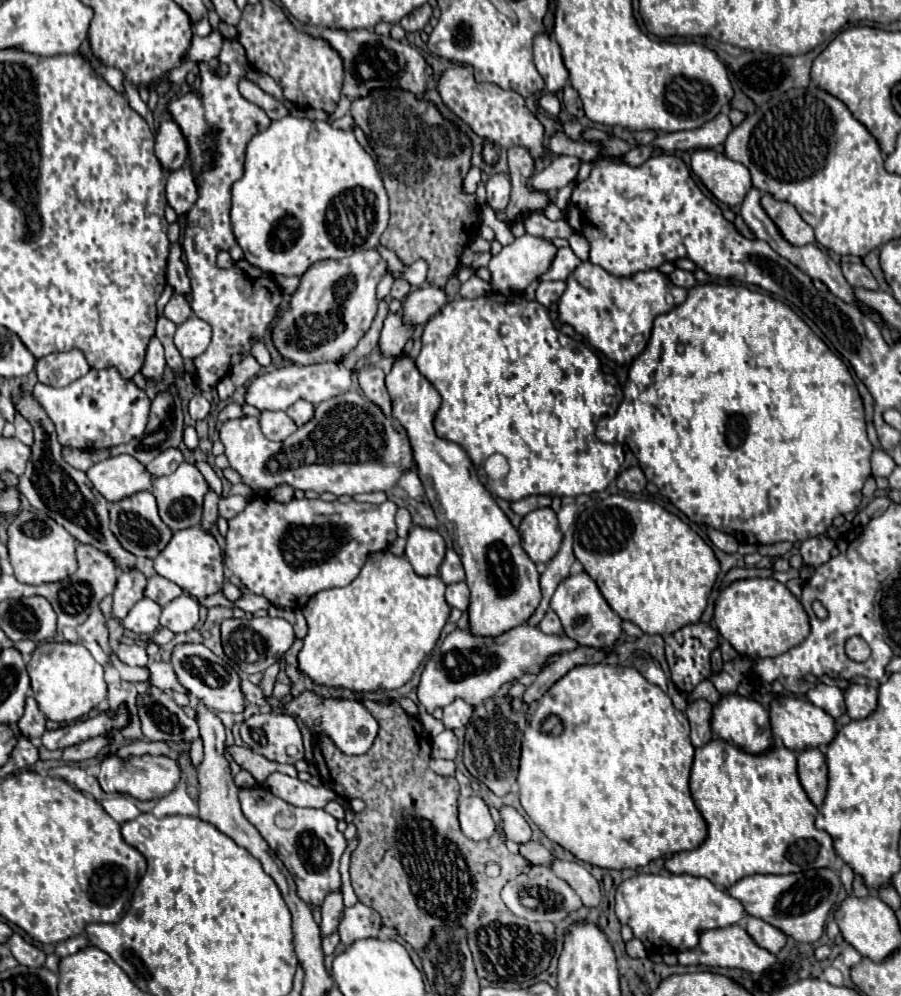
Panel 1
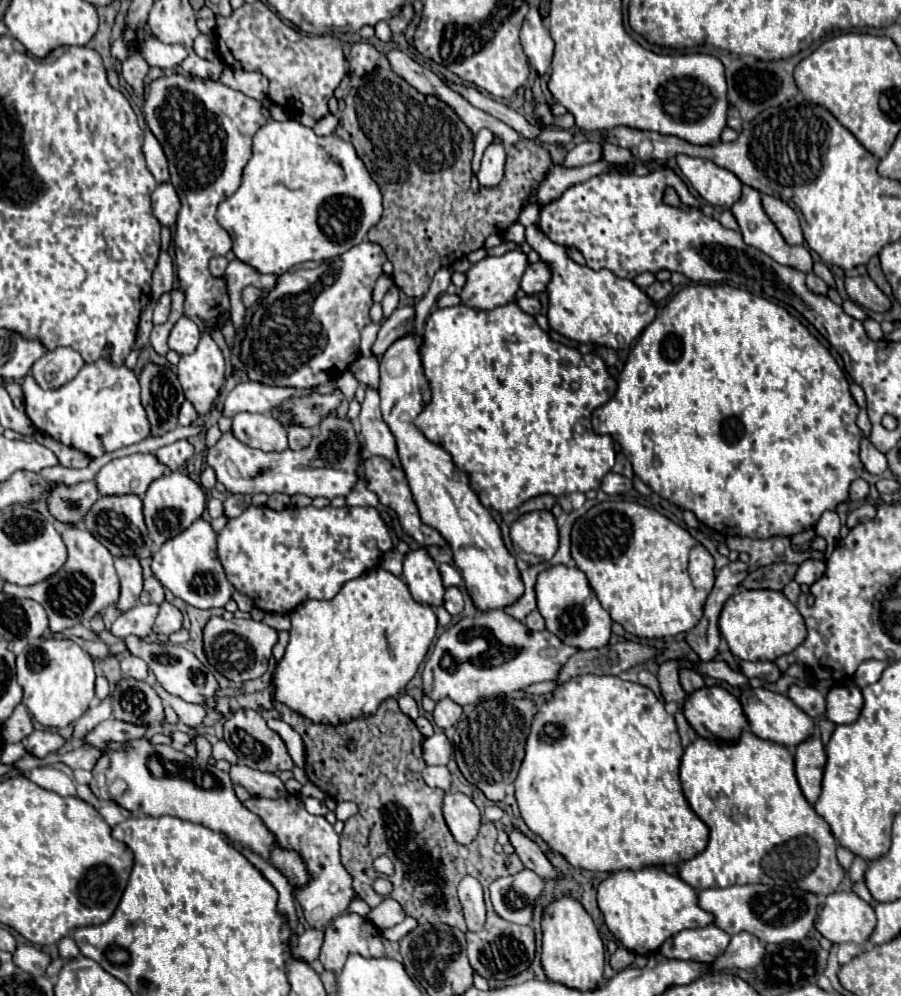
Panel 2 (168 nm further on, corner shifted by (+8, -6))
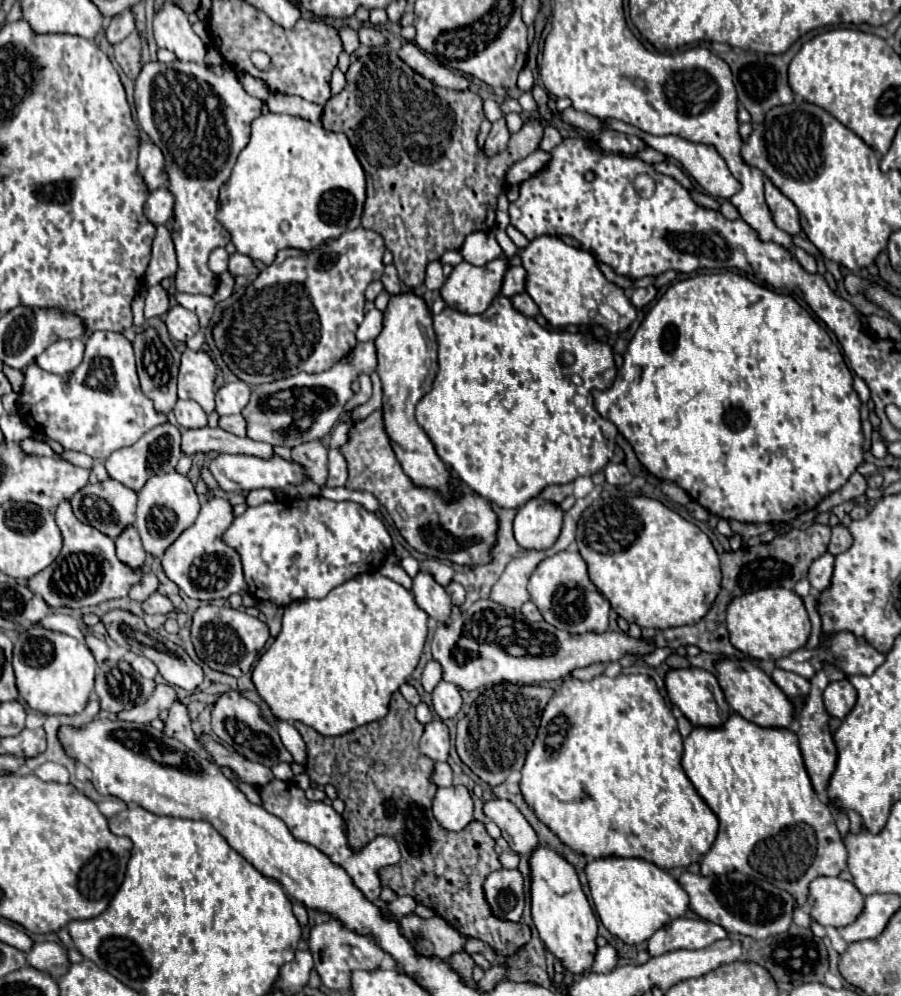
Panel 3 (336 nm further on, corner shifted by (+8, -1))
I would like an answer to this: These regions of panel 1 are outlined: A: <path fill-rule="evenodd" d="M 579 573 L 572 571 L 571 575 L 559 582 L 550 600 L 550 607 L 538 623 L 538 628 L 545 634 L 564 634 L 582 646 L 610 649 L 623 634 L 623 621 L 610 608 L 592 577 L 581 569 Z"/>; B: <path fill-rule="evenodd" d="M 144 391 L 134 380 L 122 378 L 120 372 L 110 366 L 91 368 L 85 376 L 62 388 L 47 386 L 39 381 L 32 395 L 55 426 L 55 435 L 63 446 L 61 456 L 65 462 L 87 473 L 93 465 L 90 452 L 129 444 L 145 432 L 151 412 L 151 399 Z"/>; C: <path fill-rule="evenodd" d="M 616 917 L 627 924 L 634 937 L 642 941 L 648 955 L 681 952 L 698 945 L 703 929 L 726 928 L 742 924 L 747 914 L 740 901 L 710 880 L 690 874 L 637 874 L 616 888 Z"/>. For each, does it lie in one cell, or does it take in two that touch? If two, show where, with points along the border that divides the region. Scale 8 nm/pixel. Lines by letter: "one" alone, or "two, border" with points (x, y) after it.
A: two, border (549, 609), (557, 616), (564, 633)
B: two, border (63, 447), (78, 447), (85, 449), (89, 453)
C: one

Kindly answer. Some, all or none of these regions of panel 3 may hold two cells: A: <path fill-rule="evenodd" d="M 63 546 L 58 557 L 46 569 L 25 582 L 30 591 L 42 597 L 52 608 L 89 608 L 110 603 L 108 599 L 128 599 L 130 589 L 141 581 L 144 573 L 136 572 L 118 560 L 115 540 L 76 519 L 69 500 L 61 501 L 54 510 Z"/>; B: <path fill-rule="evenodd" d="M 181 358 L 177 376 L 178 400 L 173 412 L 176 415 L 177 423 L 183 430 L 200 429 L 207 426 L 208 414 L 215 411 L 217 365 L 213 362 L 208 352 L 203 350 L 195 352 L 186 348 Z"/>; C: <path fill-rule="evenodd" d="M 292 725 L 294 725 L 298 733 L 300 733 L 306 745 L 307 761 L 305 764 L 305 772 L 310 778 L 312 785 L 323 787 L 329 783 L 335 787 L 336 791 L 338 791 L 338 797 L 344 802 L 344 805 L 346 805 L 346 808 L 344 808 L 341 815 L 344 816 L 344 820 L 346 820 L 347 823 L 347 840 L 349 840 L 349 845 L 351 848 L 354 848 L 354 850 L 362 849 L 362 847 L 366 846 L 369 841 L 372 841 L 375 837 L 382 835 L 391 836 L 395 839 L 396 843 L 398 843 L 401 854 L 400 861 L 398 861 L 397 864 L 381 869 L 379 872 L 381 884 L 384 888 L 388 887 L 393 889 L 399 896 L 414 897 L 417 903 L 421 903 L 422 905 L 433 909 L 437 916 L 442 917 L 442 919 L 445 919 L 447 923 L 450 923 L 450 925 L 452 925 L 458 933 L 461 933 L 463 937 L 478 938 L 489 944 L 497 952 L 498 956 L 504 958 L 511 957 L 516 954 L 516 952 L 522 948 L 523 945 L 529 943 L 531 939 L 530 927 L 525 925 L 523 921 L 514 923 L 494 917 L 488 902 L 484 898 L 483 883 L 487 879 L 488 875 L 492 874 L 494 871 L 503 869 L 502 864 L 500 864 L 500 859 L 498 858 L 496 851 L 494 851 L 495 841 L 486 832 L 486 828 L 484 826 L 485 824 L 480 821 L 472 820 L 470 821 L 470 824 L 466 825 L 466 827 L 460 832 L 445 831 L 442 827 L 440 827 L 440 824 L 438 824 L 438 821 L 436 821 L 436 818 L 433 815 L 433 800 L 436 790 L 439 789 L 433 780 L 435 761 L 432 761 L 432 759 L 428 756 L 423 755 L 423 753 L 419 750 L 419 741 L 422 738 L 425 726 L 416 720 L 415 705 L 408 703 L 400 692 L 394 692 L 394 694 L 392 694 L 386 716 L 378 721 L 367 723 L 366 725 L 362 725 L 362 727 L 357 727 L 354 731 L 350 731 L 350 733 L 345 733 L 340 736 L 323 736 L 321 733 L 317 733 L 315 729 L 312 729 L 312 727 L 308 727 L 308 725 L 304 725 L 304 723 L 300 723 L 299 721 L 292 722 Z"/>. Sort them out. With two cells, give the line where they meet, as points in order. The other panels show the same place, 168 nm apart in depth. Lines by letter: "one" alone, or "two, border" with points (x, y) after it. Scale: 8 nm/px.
A: one
B: two, border (178, 400), (180, 398), (189, 398), (207, 414)
C: one

